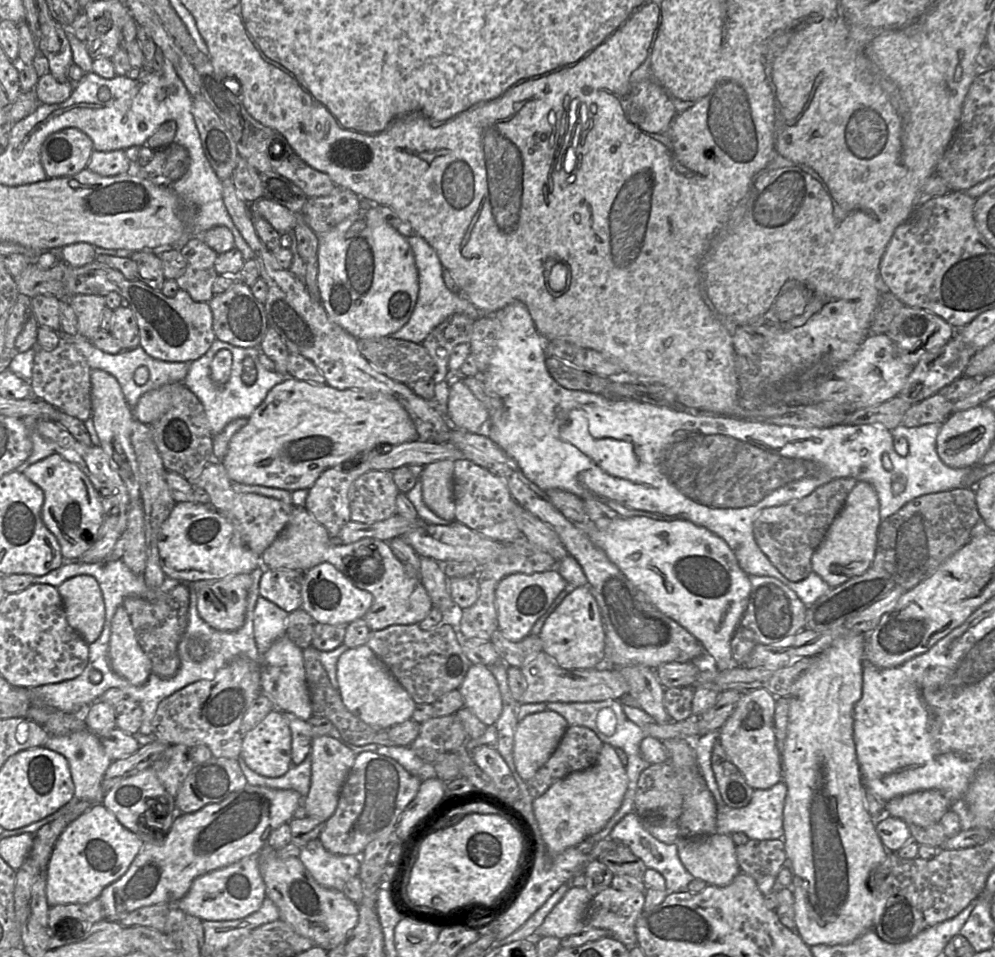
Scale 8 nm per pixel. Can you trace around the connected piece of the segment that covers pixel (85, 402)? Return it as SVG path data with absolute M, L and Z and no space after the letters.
M61 337L58 346L53 350L46 350L39 346L33 348L35 355L30 379L32 394L84 422L92 415L91 368L85 357L71 342Z

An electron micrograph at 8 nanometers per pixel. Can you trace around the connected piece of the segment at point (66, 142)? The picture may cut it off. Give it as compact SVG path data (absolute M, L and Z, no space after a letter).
M66 128L46 138L40 152L41 164L48 178L72 176L87 168L93 150L93 142L84 132Z

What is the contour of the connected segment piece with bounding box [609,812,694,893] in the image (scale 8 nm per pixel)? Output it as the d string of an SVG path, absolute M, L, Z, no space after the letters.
M632 812L625 815L612 829L609 838L628 846L632 853L643 861L647 868L658 871L665 879L666 892L688 891L688 884L694 877L685 869L678 856L676 844L666 844L653 837L645 828L643 819Z

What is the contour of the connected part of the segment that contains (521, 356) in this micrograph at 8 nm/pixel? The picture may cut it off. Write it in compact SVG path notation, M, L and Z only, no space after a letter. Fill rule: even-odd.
M413 235L406 237L415 257L415 263L418 271L419 291L414 310L408 322L398 331L389 335L394 339L403 339L414 343L422 343L428 334L440 323L442 323L449 316L460 313L465 314L472 319L477 319L481 315L491 315L496 323L496 346L495 351L490 360L487 370L479 376L488 389L501 397L504 410L502 414L493 414L490 416L488 424L484 430L488 438L496 443L507 455L513 458L518 464L519 468L527 479L541 488L543 491L550 489L559 489L570 492L581 499L592 499L599 501L604 505L615 511L619 517L636 517L642 516L661 521L685 520L698 526L704 527L723 539L732 550L740 568L749 576L768 576L775 578L792 590L801 602L809 608L819 598L824 596L831 590L831 587L816 573L811 572L805 579L799 582L793 582L784 577L766 555L761 551L757 545L753 535L753 522L756 516L766 508L781 506L803 499L811 494L817 488L829 483L830 481L850 477L856 479L858 482L870 483L878 496L880 518L882 520L888 518L890 515L897 512L907 502L922 495L929 493L937 493L948 491L955 488L964 488L964 480L969 473L976 466L968 466L962 468L951 468L944 464L936 450L936 439L939 434L942 424L930 423L918 427L906 427L902 424L888 430L884 427L872 424L847 425L840 424L827 428L802 428L788 425L775 425L763 422L748 421L745 419L723 417L723 416L707 416L700 414L691 414L685 411L673 410L665 406L656 406L649 403L631 401L631 400L611 400L599 394L584 392L579 390L569 390L560 386L549 374L545 360L546 353L544 347L544 339L537 331L533 319L526 307L520 301L515 301L504 308L498 310L494 314L482 314L466 297L462 294L451 292L445 285L442 278L443 266L439 257L433 247L421 236ZM893 437L903 437L908 441L909 453L907 456L900 456L894 449Z

